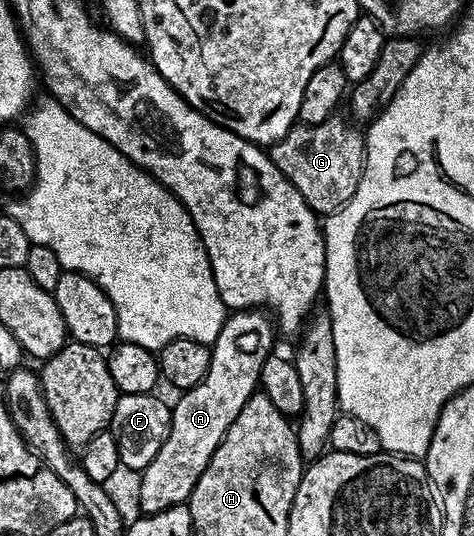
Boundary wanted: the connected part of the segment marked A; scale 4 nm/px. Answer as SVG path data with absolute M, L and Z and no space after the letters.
M256 308L229 313L224 319L223 328L210 344L212 355L206 376L194 384L194 388L183 391L176 406L174 402L170 432L162 448L158 448L158 456L154 456L139 475L141 515L156 514L159 510L187 503L194 492L194 484L198 484L198 476L206 472L206 464L210 464L230 424L234 424L238 412L242 412L244 405L257 393L262 364L266 364L274 350L272 330L274 334L269 315Z

